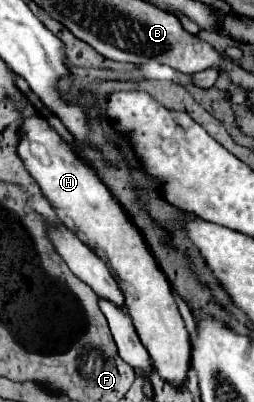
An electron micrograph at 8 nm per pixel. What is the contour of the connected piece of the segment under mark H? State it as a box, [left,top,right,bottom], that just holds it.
[17,112,189,386]

